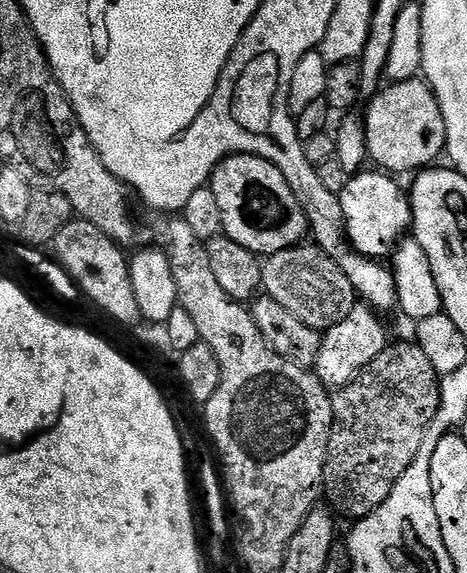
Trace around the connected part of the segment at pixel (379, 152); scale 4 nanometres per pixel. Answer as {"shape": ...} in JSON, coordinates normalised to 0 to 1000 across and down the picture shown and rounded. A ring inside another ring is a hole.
{"shape":[[[857,136],[850,140],[857,141],[835,148],[833,154],[816,152],[805,166],[786,176],[788,199],[784,197],[777,208],[788,271],[794,284],[805,284],[799,288],[824,302],[876,300],[882,304],[893,297],[908,297],[931,288],[940,281],[934,277],[953,271],[959,257],[955,213],[946,206],[938,171],[925,162],[925,154],[914,143],[899,136]]]}

